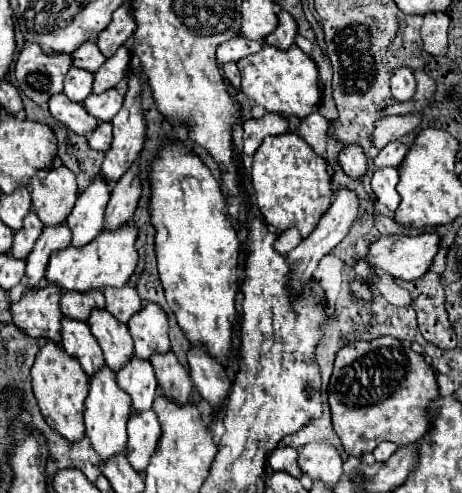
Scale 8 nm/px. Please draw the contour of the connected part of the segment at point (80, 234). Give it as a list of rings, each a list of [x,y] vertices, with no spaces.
[[[97,175],[91,181],[91,185],[77,197],[75,207],[67,217],[67,225],[73,233],[71,245],[75,247],[87,245],[91,239],[99,235],[99,231],[103,229],[103,217],[109,197],[111,197],[111,183],[103,181],[101,175]]]

